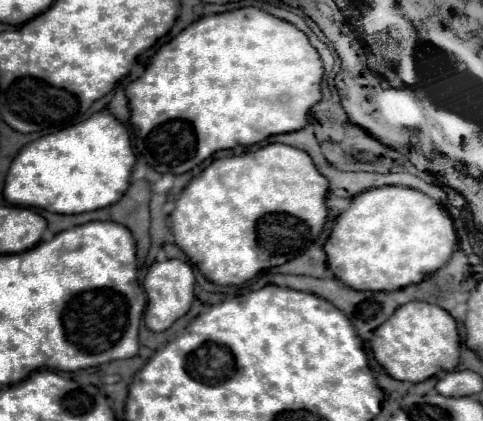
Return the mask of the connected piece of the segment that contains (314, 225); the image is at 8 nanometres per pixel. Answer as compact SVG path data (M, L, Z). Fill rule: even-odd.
M268 144L242 156L214 160L182 190L174 212L170 214L170 226L176 246L180 246L180 250L210 282L236 286L248 282L262 270L286 264L306 252L306 248L316 240L316 234L322 232L328 218L326 194L328 180L316 170L312 158L304 150L286 144Z

